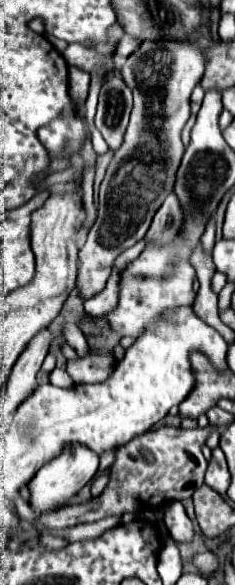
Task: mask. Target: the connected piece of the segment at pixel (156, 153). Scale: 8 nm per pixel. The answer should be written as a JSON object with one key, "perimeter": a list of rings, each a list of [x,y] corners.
{"perimeter":[[[144,42],[124,62],[122,80],[134,92],[134,110],[124,144],[114,152],[100,186],[98,218],[86,244],[78,250],[76,286],[82,300],[90,300],[104,290],[114,260],[148,232],[152,216],[172,192],[184,154],[180,132],[190,118],[190,94],[202,74],[204,54],[196,42]]]}

